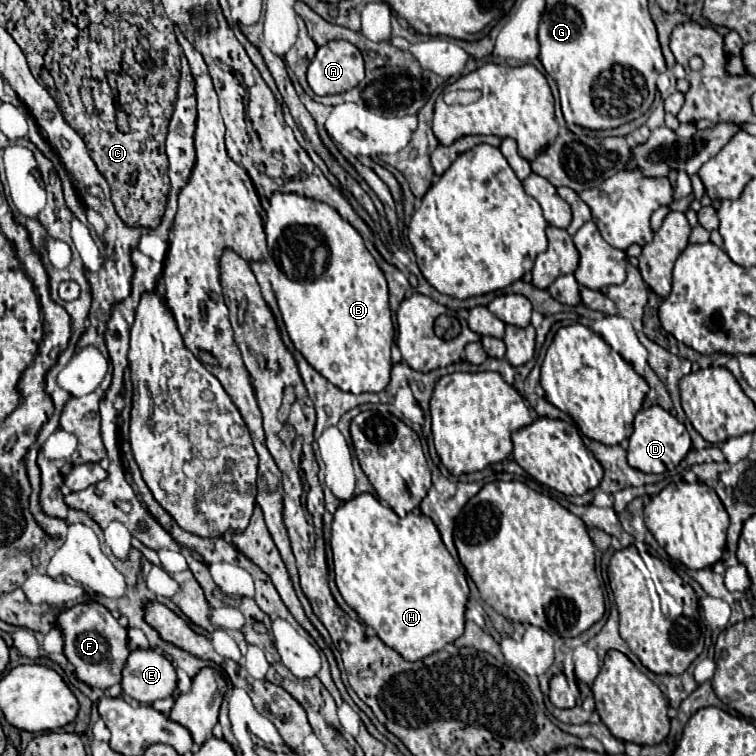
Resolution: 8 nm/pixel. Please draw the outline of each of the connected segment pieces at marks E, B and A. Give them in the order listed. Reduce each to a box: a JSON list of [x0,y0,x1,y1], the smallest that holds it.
[[122,649,176,703],[264,193,394,393],[308,41,364,95]]

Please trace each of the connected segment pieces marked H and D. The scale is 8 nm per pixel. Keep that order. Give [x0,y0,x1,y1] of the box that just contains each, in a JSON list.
[[330,493,469,659],[628,405,692,474]]

